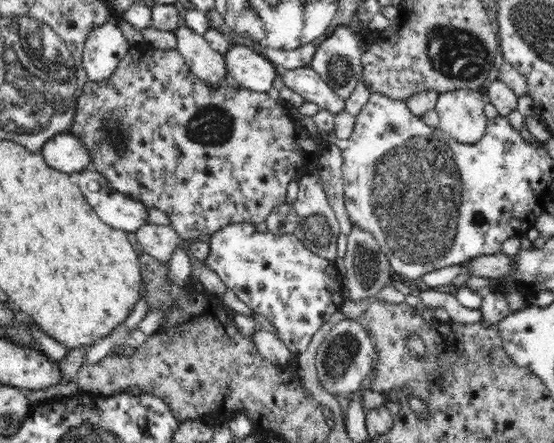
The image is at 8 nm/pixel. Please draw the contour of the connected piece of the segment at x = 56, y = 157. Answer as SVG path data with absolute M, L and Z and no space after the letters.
M70 131L50 139L40 153L52 169L62 173L73 175L92 168L90 150Z

